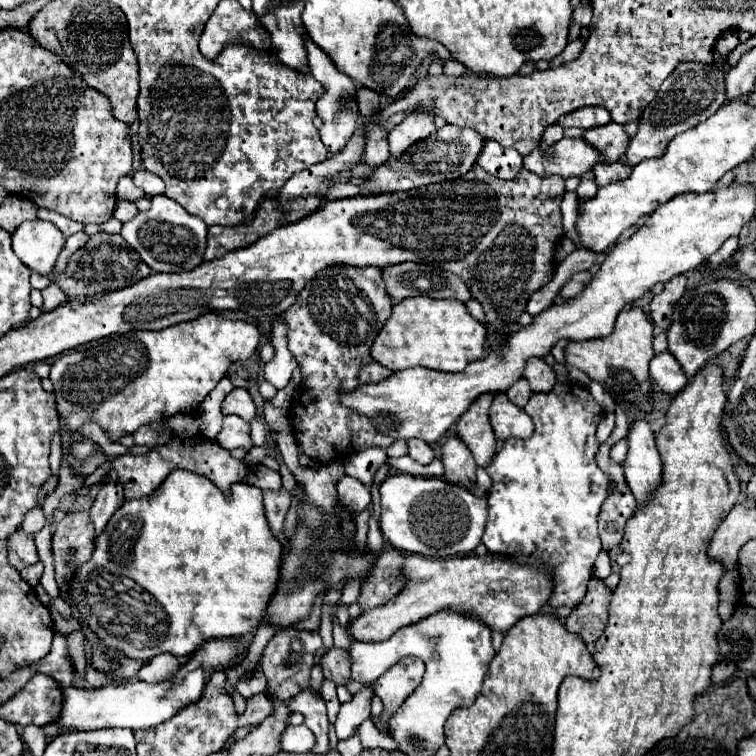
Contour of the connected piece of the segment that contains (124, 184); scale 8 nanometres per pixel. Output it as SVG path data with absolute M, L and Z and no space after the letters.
M126 175L126 177L118 183L118 193L116 193L116 195L118 195L118 199L122 199L122 201L130 201L130 203L136 203L138 199L144 197L144 193L140 193L140 189L134 187L130 175Z

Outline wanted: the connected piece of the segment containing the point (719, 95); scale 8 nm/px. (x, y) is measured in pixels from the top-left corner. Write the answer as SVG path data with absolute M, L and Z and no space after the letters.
M680 63L678 69L672 71L672 75L666 77L666 81L660 85L660 91L652 105L644 109L644 115L640 117L638 131L630 139L628 149L622 157L624 163L628 165L638 165L642 159L650 157L660 157L666 149L666 145L678 135L694 125L706 121L712 117L720 105L726 101L726 91L724 91L724 75L716 65L706 65L706 63Z

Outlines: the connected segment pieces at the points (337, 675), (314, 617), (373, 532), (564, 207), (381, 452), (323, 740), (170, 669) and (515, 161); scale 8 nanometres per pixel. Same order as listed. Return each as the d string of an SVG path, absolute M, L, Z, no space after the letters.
M332 647L320 663L326 679L332 679L336 685L346 685L350 681L350 659L344 649Z
M323 593L320 594L318 599L316 599L312 613L310 613L304 621L300 621L296 627L300 627L300 629L308 629L308 631L316 631L316 629L318 629L318 625L320 625L320 603L322 603L323 595Z
M372 503L368 505L368 511L370 511L370 519L368 519L368 549L372 549L374 553L382 549L382 543L384 543L384 537L380 533L380 525L378 525L378 519L374 517L374 509L372 509Z
M566 191L563 195L560 206L562 212L562 224L564 231L566 231L566 237L568 237L568 239L572 239L576 247L578 247L578 243L580 243L580 237L578 237L578 231L576 231L578 206L579 197L577 192Z
M370 447L370 449L346 459L346 473L360 479L368 489L372 489L374 475L376 475L378 467L384 463L386 463L386 449Z
M304 689L302 693L292 699L290 705L292 711L298 711L304 715L304 725L312 729L316 735L316 747L312 749L314 753L324 753L328 751L328 715L326 715L326 703L320 693L312 689Z
M162 653L162 655L152 657L152 659L148 661L148 665L144 665L144 667L140 669L138 679L140 679L140 681L150 681L150 683L154 683L154 681L164 681L164 679L168 679L178 667L180 667L180 659L176 659L176 657L170 655L170 653Z
M486 139L484 149L476 163L494 177L512 179L522 169L522 155L516 149L506 149L496 141Z

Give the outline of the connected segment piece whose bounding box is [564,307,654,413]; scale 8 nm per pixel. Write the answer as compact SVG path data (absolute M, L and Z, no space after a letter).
M628 307L618 313L614 331L610 335L586 341L570 341L564 349L564 357L568 365L584 371L590 379L604 385L614 395L614 399L624 401L626 405L638 405L642 411L650 413L652 383L648 375L648 363L654 357L652 331L654 325L642 307Z

